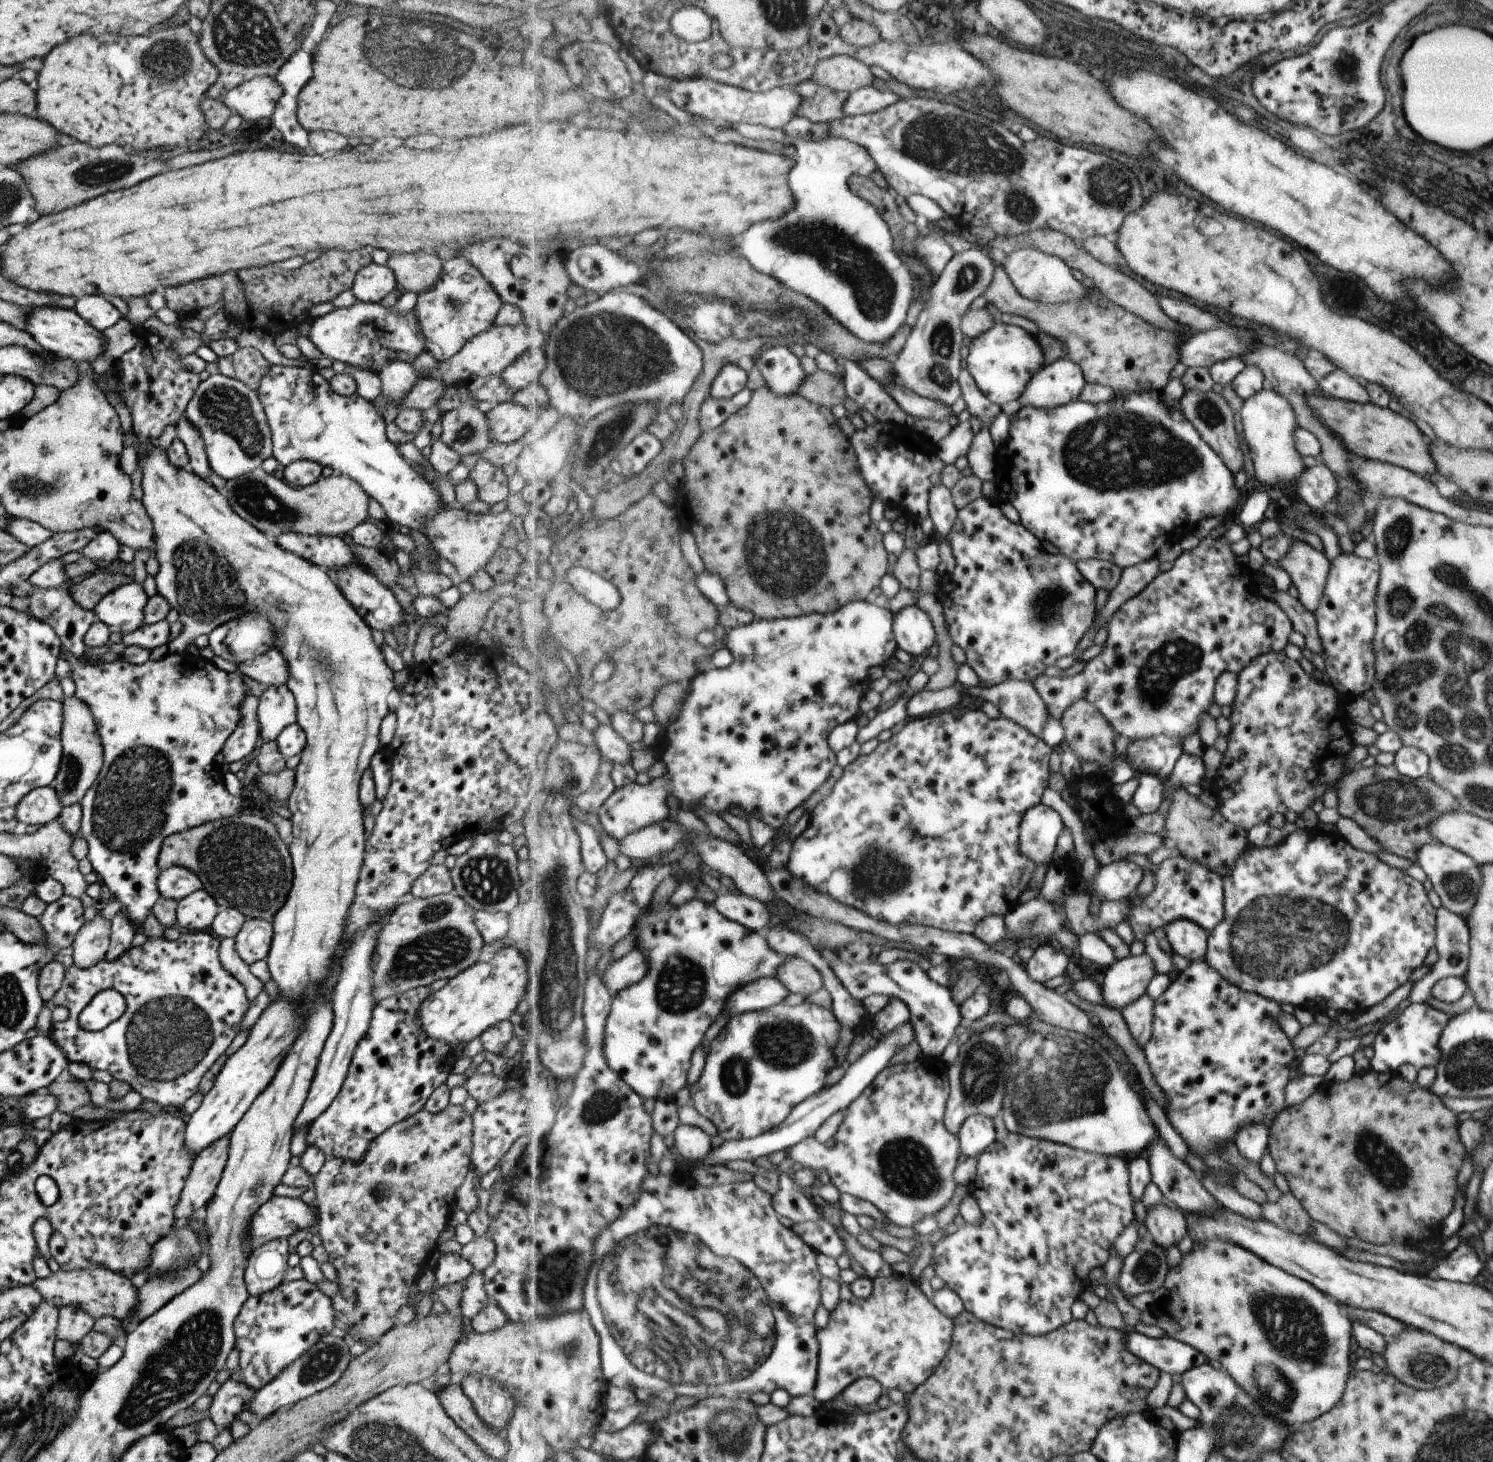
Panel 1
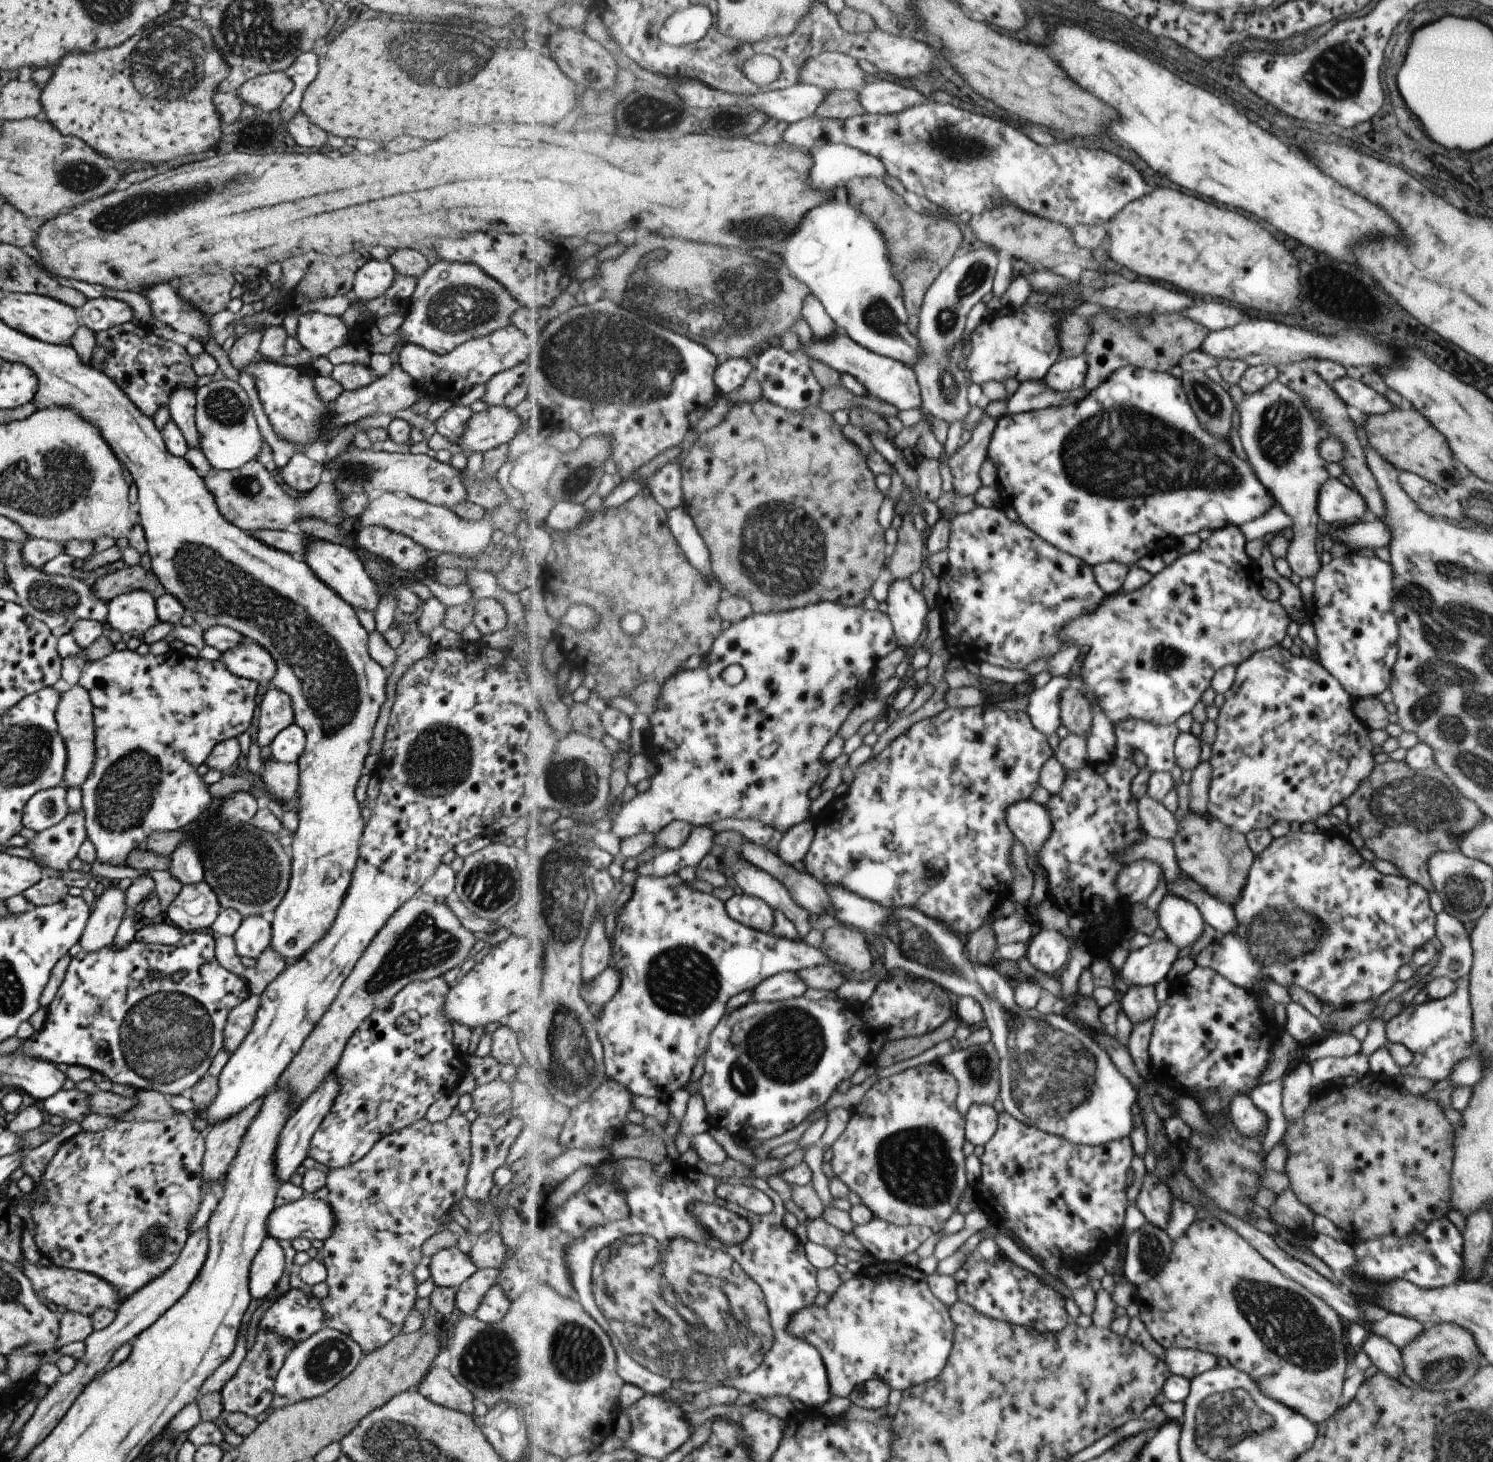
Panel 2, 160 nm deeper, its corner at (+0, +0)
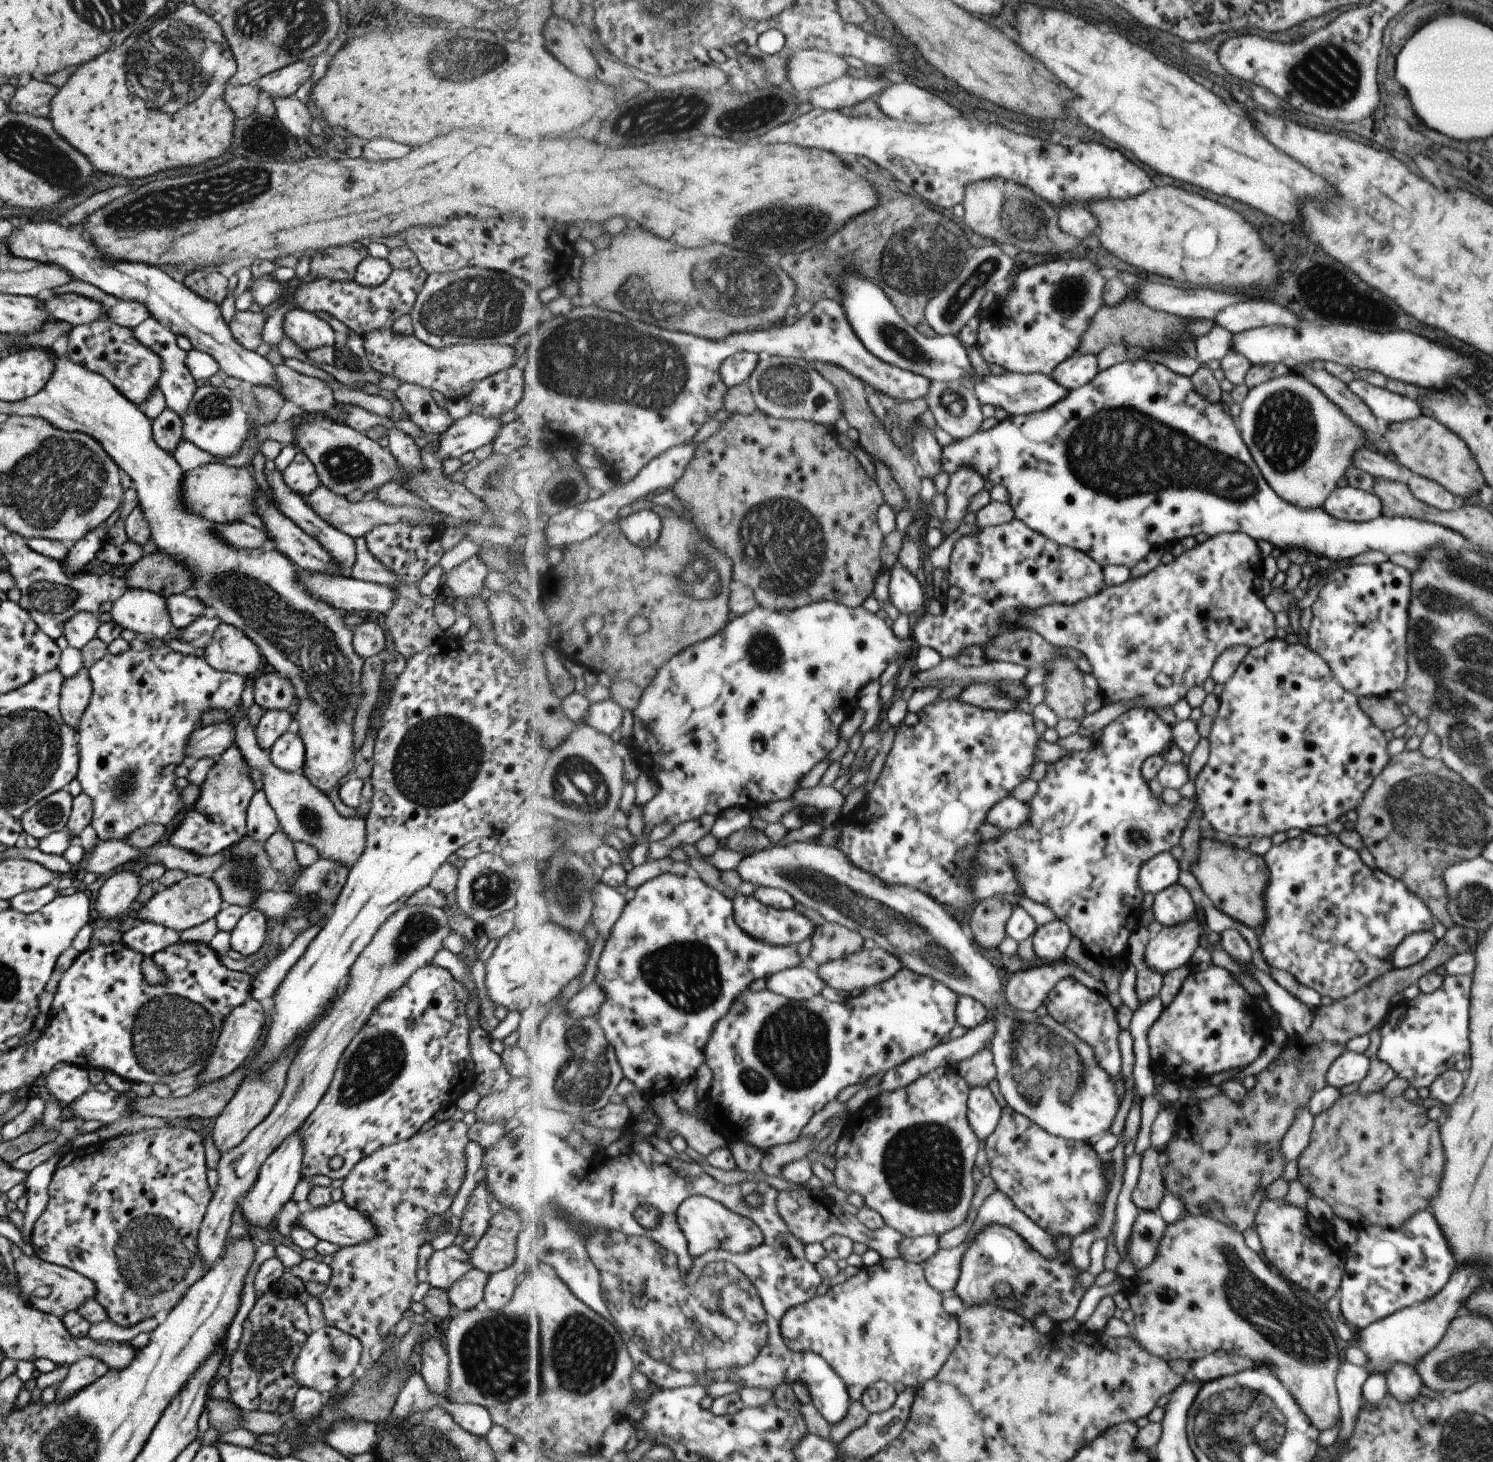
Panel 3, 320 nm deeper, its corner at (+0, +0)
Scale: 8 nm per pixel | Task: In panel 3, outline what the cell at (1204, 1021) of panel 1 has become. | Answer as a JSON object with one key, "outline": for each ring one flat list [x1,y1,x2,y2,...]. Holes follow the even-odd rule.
{"outline":[[1212,965,1203,971,1193,970,1182,984,1179,994,1167,1003,1157,1022,1149,1029,1153,1070,1180,1086,1186,1078,1193,1076,1193,1072,1201,1074,1203,1078,1211,1078,1216,1072,1251,1064,1265,1044,1261,1036,1261,1030,1265,1030,1265,1020,1257,1014,1253,999,1235,982,1227,969]]}

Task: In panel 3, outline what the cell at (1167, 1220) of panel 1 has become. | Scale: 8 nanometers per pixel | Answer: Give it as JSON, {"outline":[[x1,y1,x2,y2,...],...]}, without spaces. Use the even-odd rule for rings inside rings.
{"outline":[[1153,1147,1148,1148,1143,1154,1140,1181,1132,1194,1132,1199,1138,1208,1144,1211,1159,1212,1161,1201,1169,1192,1160,1157,1161,1154]]}

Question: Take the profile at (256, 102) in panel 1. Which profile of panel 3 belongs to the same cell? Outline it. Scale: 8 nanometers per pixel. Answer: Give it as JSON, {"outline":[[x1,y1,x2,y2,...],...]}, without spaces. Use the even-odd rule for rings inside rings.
{"outline":[[312,60,295,61,276,71,262,76,255,86,262,96,286,97,294,92,311,76]]}

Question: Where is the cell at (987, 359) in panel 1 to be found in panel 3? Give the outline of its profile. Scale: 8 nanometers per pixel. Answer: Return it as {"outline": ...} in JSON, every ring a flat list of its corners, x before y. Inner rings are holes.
{"outline":[[1058,257,1020,271,1006,294,1009,296,1009,312,999,310,989,318,980,318,977,347,984,360,989,364,998,364,1007,371,1052,375,1061,363,1079,353,1082,336,1089,330,1093,317,1105,306,1105,282,1107,280,1099,272,1099,266,1087,257]]}

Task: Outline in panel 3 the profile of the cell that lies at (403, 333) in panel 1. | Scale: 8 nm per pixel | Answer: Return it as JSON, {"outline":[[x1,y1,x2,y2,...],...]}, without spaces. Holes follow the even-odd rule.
{"outline":[[291,307,281,321,282,336,294,342,301,351,318,346,333,346,338,338,329,324,313,313]]}

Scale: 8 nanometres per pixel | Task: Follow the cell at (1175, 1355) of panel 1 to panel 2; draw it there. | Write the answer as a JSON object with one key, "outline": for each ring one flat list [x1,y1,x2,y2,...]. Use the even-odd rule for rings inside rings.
{"outline":[[1165,1349,1163,1359,1174,1372,1191,1379,1217,1366,1216,1356,1193,1349]]}

